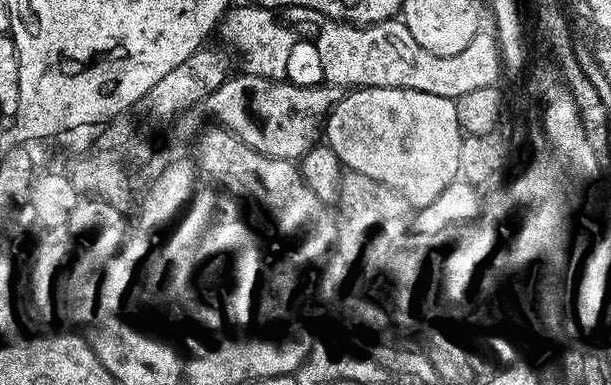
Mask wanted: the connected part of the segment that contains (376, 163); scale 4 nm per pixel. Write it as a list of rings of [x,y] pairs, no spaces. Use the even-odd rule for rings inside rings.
[[[363,86],[351,89],[339,99],[326,122],[328,145],[336,152],[347,171],[372,176],[372,180],[388,184],[388,188],[399,190],[418,208],[432,204],[432,200],[439,198],[449,186],[454,185],[462,170],[463,137],[460,120],[456,120],[453,98],[404,88]]]

